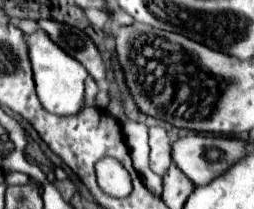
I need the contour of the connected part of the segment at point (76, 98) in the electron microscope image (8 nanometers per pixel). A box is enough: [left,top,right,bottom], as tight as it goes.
[28,29,88,115]

